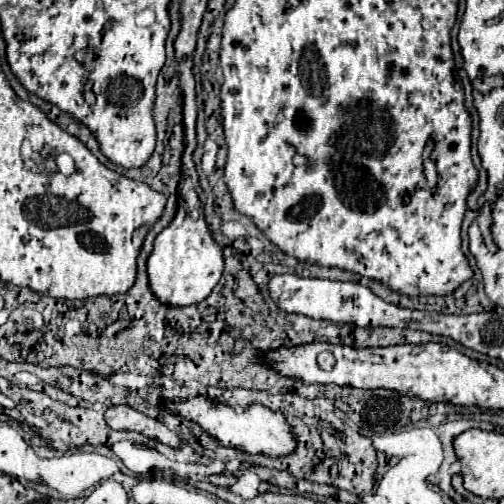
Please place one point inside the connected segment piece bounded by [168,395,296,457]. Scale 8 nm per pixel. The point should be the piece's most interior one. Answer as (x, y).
(255, 430)

